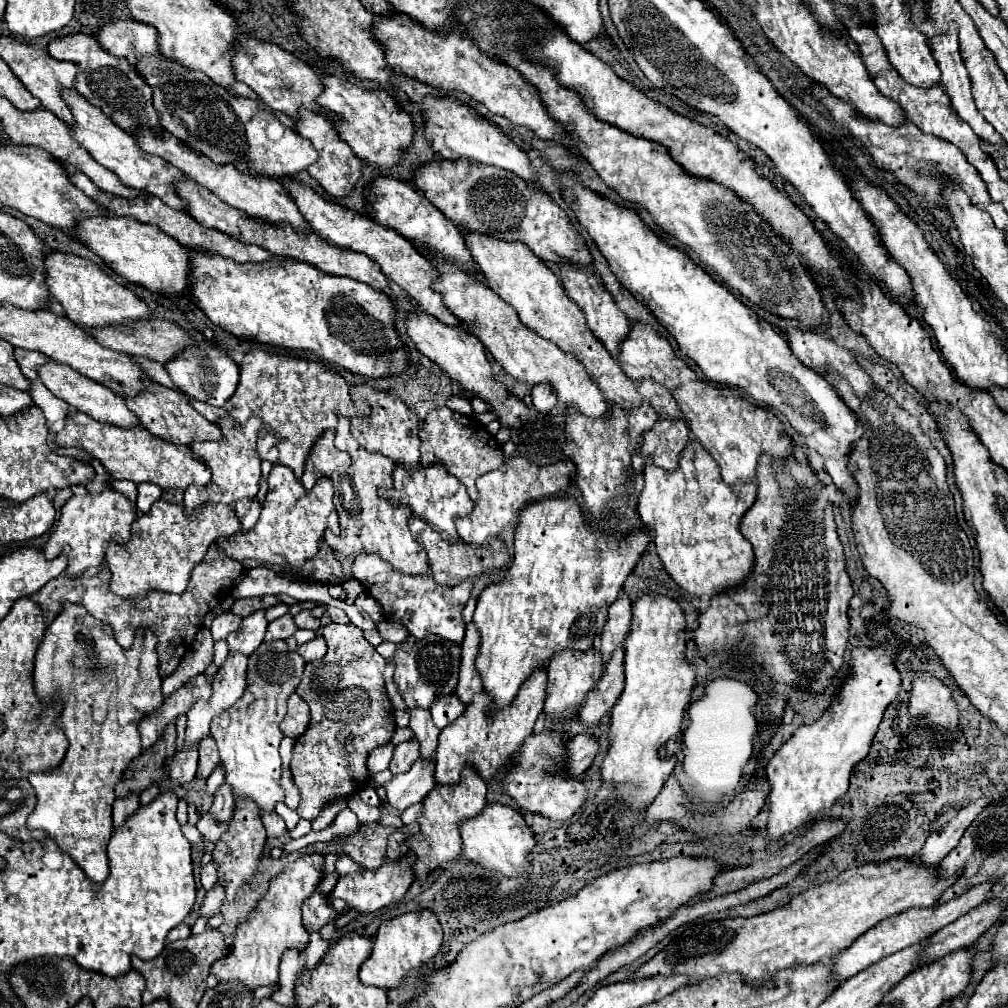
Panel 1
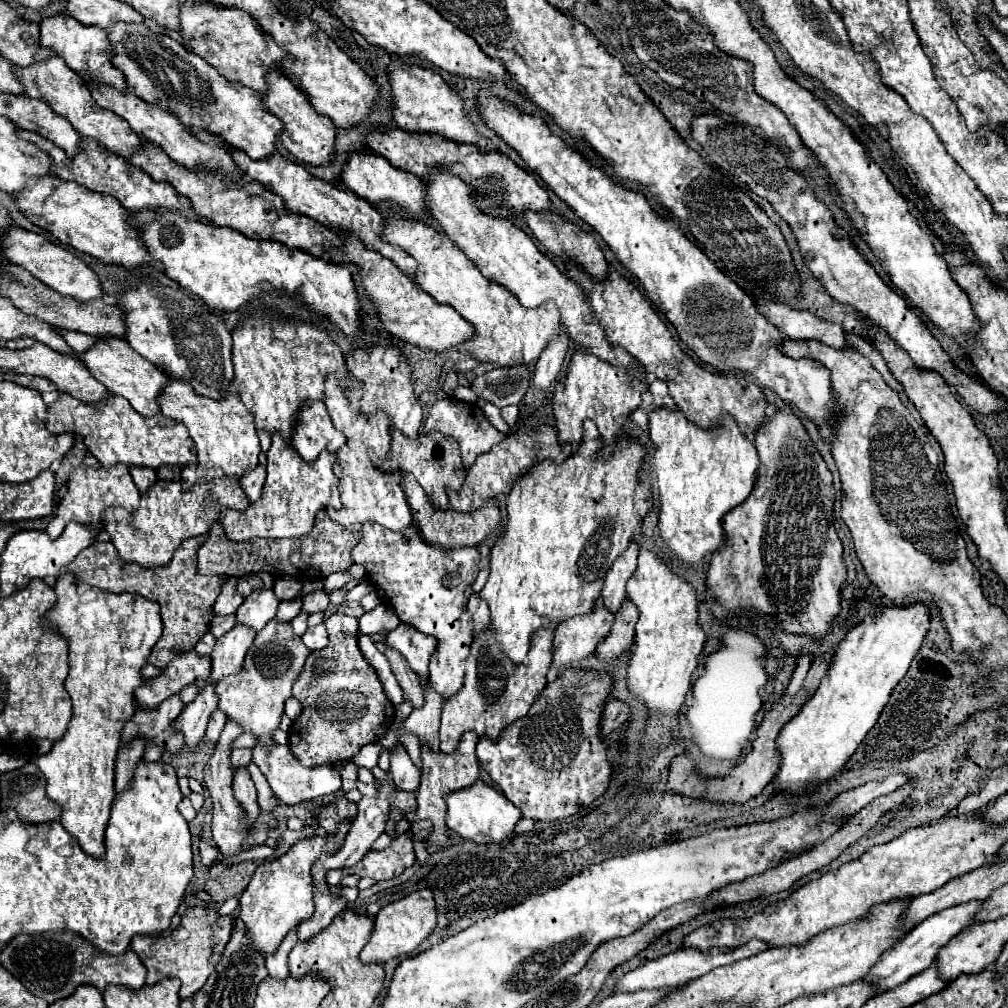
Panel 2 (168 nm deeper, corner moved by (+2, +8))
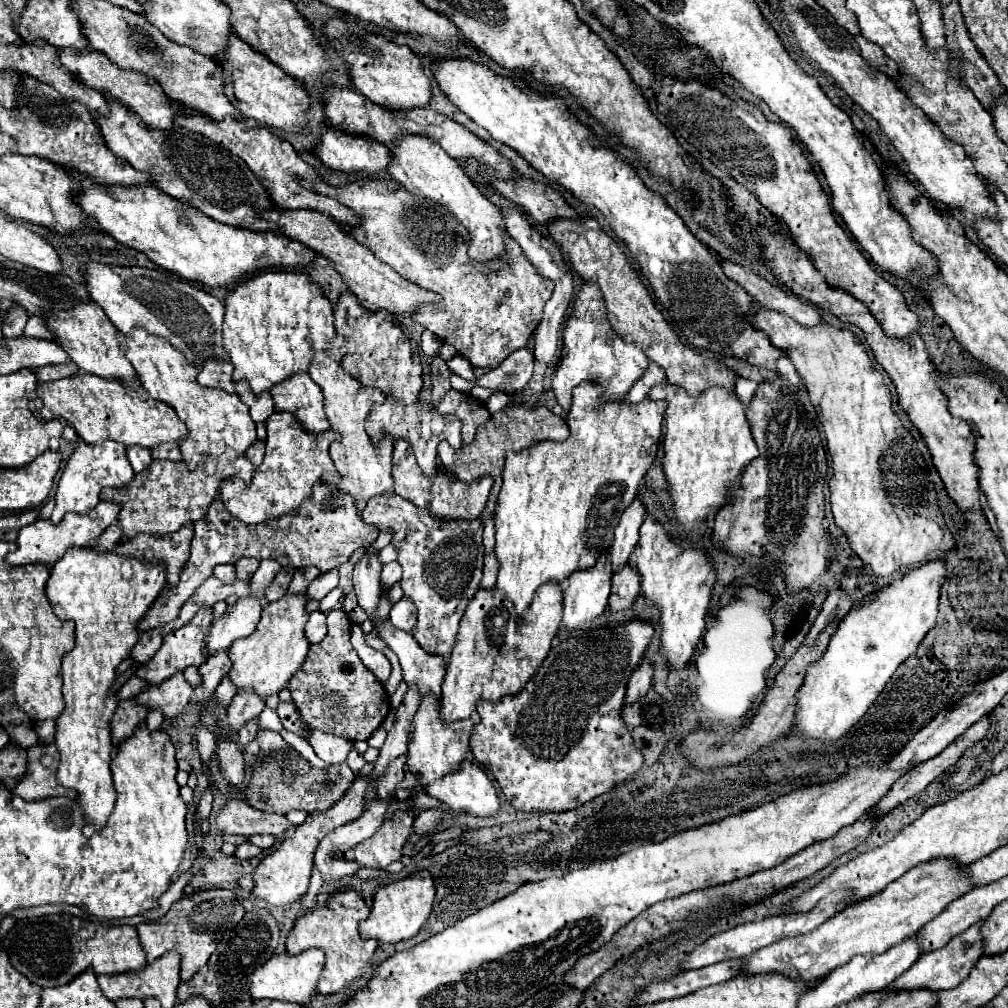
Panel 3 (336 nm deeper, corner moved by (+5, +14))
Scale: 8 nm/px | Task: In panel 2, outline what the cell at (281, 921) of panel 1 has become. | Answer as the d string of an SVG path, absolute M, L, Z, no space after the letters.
M345 820L334 834L301 838L281 858L257 866L247 890L239 898L239 906L241 906L239 918L245 922L251 938L253 938L253 946L261 954L265 954L265 956L273 954L291 928L295 928L303 920L311 918L311 914L313 914L311 866L323 852L337 850L339 844L343 844L350 826L351 823Z

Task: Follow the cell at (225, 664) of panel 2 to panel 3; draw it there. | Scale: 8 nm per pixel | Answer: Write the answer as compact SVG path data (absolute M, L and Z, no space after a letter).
M238 598L234 606L228 606L226 614L220 620L212 622L208 636L208 654L226 650L234 640L250 636L260 620L262 606L254 598Z

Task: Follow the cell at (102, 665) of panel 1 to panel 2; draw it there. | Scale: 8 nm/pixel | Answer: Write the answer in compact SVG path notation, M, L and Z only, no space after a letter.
M71 572L61 574L53 590L57 594L57 604L47 612L47 620L69 640L69 676L65 680L65 688L73 700L73 718L63 738L53 744L49 754L37 756L35 764L47 778L47 796L63 808L61 824L65 830L79 840L83 852L101 858L105 854L103 836L115 798L113 778L121 730L123 724L135 714L133 690L137 684L143 684L141 668L145 666L151 648L159 640L163 624L157 602L151 602L139 594L113 594L95 586L77 586L77 576Z

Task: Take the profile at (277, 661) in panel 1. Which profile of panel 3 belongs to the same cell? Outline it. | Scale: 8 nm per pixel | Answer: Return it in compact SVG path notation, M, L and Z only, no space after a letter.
M284 594L280 600L266 604L262 610L262 618L256 630L248 638L236 640L228 648L228 656L232 660L230 680L238 690L254 690L260 698L268 698L278 694L288 686L290 678L302 668L310 642L304 636L304 624L308 622L308 614L304 610L308 596Z

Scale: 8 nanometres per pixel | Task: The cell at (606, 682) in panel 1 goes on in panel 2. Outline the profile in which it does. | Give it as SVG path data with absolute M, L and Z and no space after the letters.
M625 598L617 616L611 632L603 638L603 642L597 644L597 654L601 658L613 658L627 650L635 638L635 624L639 618L639 610L635 610L635 604Z

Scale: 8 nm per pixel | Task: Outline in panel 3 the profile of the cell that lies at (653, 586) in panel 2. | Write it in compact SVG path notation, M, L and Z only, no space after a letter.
M646 516L640 528L640 540L628 560L628 566L638 570L644 598L650 600L660 612L660 654L666 660L668 670L684 670L706 630L706 608L710 602L712 586L716 582L716 572L712 564L702 550L684 550L680 546L674 546L662 526L652 516Z

